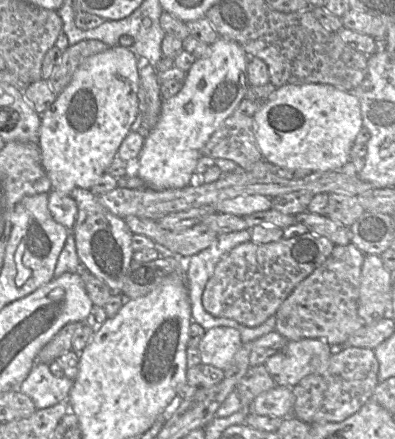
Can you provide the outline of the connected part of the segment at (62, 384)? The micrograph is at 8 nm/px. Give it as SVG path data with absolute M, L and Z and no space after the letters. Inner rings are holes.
M36 362L20 391L32 399L36 409L44 409L67 401L73 382L65 376L55 377L48 364Z

